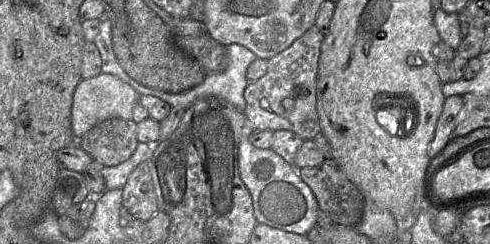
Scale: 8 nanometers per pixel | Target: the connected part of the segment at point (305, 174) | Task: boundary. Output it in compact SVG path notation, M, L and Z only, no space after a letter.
M325 160L318 167L297 170L302 181L312 190L320 211L333 224L356 227L360 223L365 200L357 187L346 177L334 160Z

